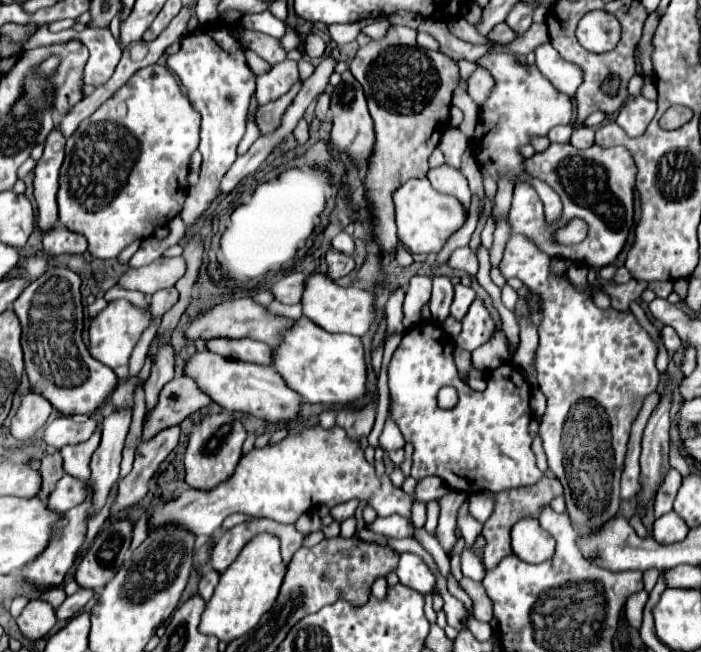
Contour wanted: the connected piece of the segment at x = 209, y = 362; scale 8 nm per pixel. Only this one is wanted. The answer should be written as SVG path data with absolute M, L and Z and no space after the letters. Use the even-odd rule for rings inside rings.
M201 351L191 355L191 359L183 367L183 375L189 375L195 383L199 383L201 391L205 391L205 395L209 395L223 409L251 413L259 419L265 419L267 423L277 423L281 419L287 421L295 417L301 405L301 397L287 387L287 383L271 365L233 361L209 351Z

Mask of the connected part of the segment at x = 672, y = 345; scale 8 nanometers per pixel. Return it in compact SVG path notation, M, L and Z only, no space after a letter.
M663 327L661 333L663 333L663 343L665 343L667 351L669 351L669 353L677 353L677 351L681 349L681 339L679 339L679 335L675 333L675 329L673 329L673 327Z

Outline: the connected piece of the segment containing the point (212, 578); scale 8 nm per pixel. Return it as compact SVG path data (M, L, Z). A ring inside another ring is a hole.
M205 569L201 581L199 581L199 595L203 597L203 601L209 601L211 595L213 595L213 589L219 581L219 573L213 571L213 569Z

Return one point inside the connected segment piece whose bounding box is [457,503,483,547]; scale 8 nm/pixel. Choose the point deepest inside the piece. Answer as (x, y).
(471, 528)

